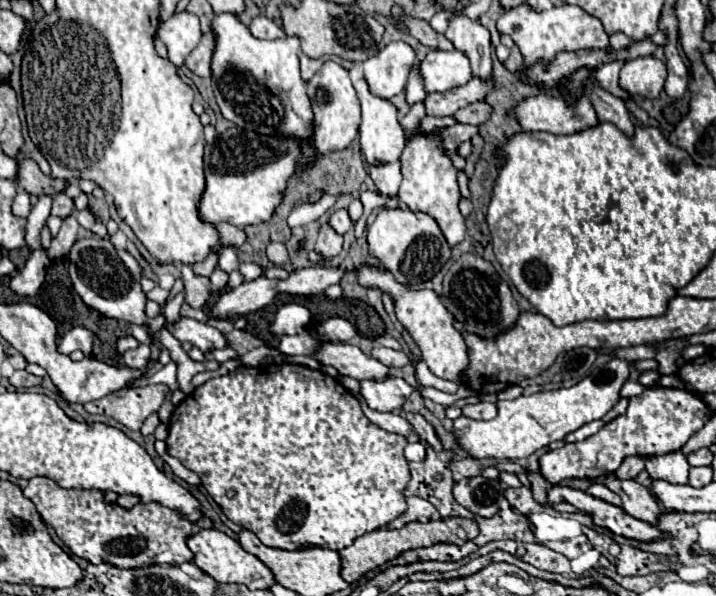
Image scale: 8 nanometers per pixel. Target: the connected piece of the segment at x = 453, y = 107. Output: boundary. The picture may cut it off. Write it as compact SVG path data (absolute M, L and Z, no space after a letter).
M476 78L464 86L448 90L448 92L428 94L424 98L424 108L426 108L428 116L452 116L456 110L460 110L480 98L486 98L490 94L490 90L492 90L492 82L480 82Z

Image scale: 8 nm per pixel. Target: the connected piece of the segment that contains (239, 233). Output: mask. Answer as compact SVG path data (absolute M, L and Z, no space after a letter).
M222 222L216 226L218 232L220 232L220 244L244 244L246 242L246 232L244 228L238 228L234 224L228 224L228 222Z

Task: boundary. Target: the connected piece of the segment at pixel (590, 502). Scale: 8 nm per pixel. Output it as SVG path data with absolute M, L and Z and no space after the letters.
M552 486L552 490L548 492L548 504L558 504L558 502L574 504L580 512L586 512L592 516L594 526L608 528L612 534L618 534L630 540L654 542L666 536L666 532L658 530L656 526L642 522L638 518L632 518L622 508L612 506L604 500L592 498L588 492L582 492L582 490L574 490L568 486Z

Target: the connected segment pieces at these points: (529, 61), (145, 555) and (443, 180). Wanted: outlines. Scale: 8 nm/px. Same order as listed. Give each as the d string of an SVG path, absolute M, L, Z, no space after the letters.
M520 4L516 10L510 10L502 14L496 22L496 28L500 34L508 34L514 44L520 48L522 54L522 64L518 68L518 76L526 78L526 72L530 70L532 64L538 60L552 62L558 52L578 52L578 50L608 50L608 34L604 32L604 26L600 24L598 18L592 18L590 14L584 14L578 6L554 6L544 12L532 10L528 4Z
M32 478L24 488L24 496L34 502L44 522L48 522L58 538L78 558L90 564L114 564L118 568L140 568L144 564L182 564L192 562L188 538L200 528L184 522L180 514L164 510L160 504L136 504L132 510L118 504L104 504L104 492L98 490L64 490L50 478Z
M436 128L434 134L436 136L414 134L406 140L406 148L400 156L404 178L402 178L402 184L398 190L398 198L402 200L402 204L408 210L430 214L438 222L448 244L456 246L458 242L464 240L464 234L466 234L466 224L458 210L458 202L460 202L460 190L458 190L458 180L456 180L458 172L452 166L452 160L442 146L440 128Z

